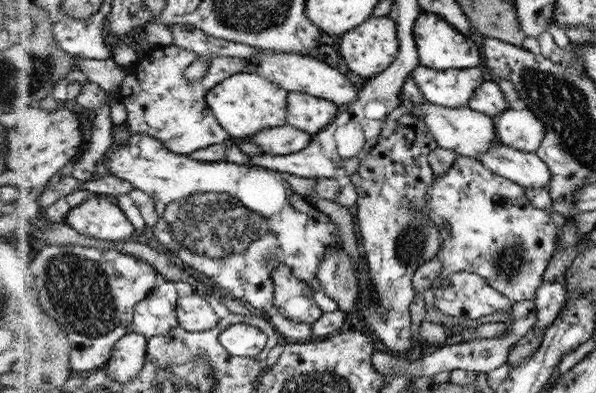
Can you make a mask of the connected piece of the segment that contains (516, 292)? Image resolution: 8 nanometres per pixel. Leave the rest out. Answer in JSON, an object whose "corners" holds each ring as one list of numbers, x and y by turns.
{"corners":[[458,155,443,177,433,176,433,181,425,196,425,207,421,207,421,213,428,222,433,222,433,225,439,230,439,235,442,236,441,249,436,256,439,263,442,263,442,270,436,280,432,281,430,288,423,289,421,294,421,299,424,299,424,303,426,303,427,321,434,325,441,324,444,327,460,325,465,330,476,329,479,325,486,323,504,322,502,319,504,315,494,314,482,317,478,321,468,322,444,316,441,313,442,311,436,307,434,290,440,287,446,276,456,272,465,271,479,275,490,287,512,302,534,301,538,288,543,284,545,269,549,267,549,261,554,255,553,251,558,243,558,231,567,224,567,217,555,210,545,211,533,206,525,197,525,191,526,189,517,185,517,182,509,181,508,178,501,177,501,174,495,174,474,157]]}

